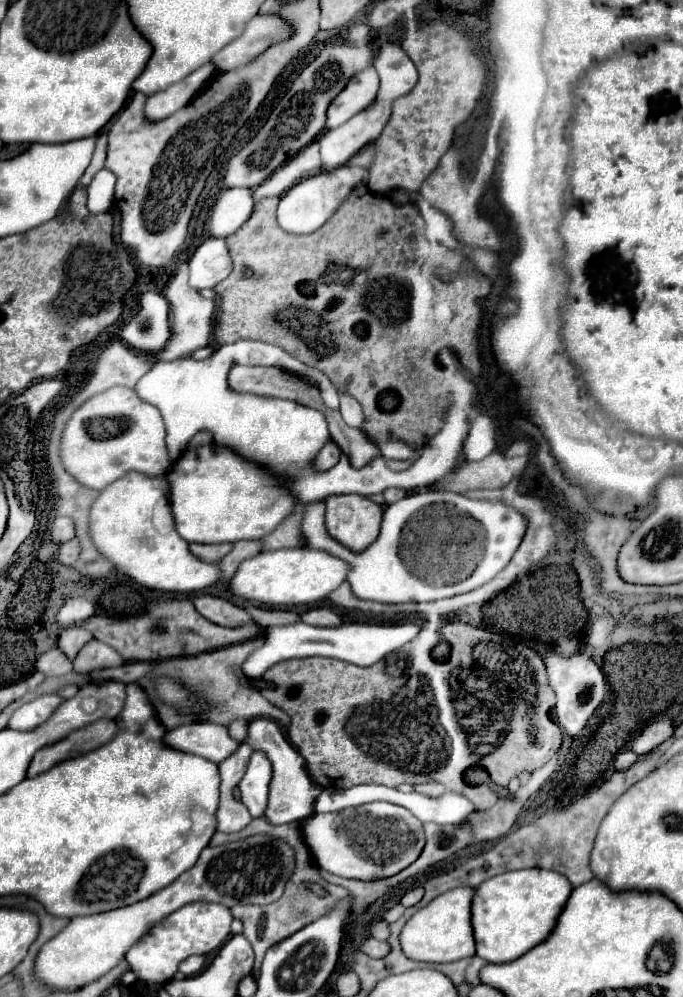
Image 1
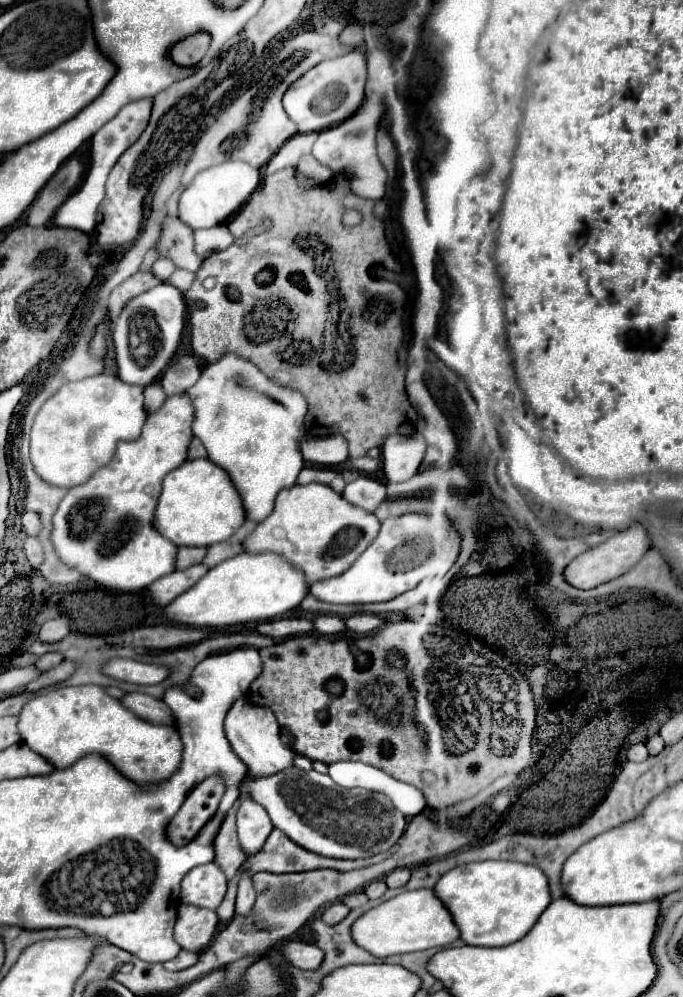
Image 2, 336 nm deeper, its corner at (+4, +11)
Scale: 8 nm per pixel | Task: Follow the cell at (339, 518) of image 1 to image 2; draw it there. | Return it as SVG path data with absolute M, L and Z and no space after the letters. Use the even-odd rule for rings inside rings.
M293 485L277 495L273 513L245 539L245 551L281 553L289 563L305 571L311 585L347 571L375 539L379 527L381 523L373 513L349 503L329 485Z

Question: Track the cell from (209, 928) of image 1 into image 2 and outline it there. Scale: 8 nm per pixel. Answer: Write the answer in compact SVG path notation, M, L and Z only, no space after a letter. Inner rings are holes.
M199 865L189 871L181 881L181 895L179 901L185 905L205 907L205 909L217 909L225 897L227 891L227 877L225 873L215 865Z

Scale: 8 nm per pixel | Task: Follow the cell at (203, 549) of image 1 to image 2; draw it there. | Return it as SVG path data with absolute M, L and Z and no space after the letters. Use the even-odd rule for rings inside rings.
M179 547L177 569L185 569L185 567L201 563L205 559L205 553L207 553L205 547Z

